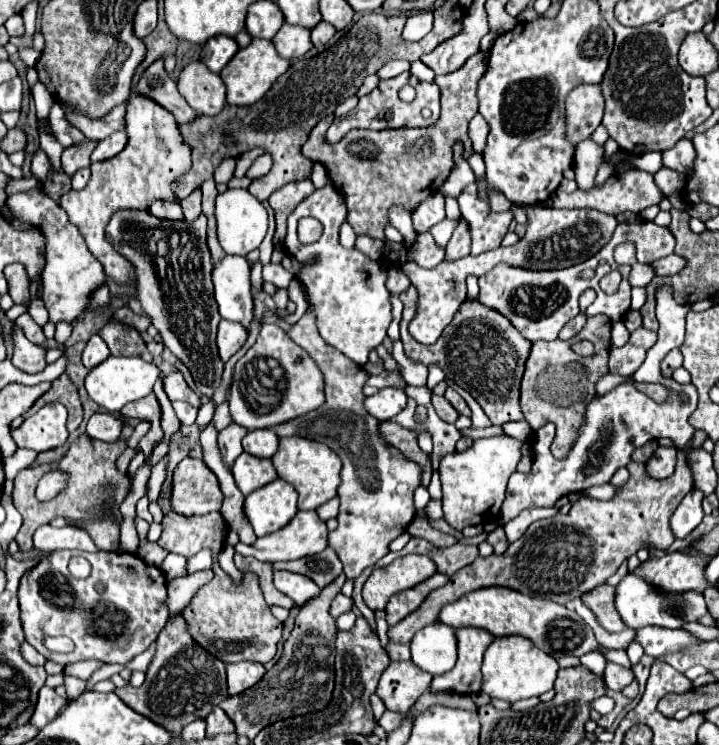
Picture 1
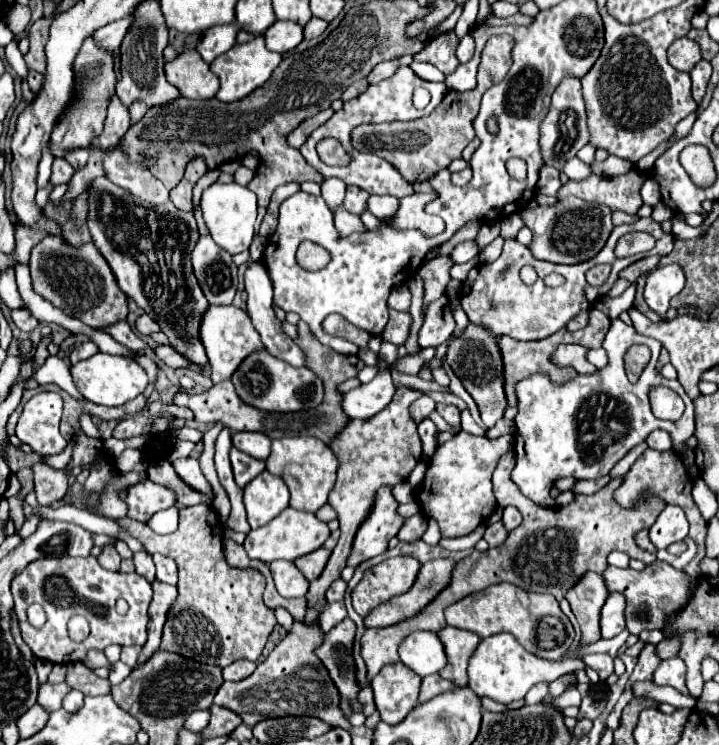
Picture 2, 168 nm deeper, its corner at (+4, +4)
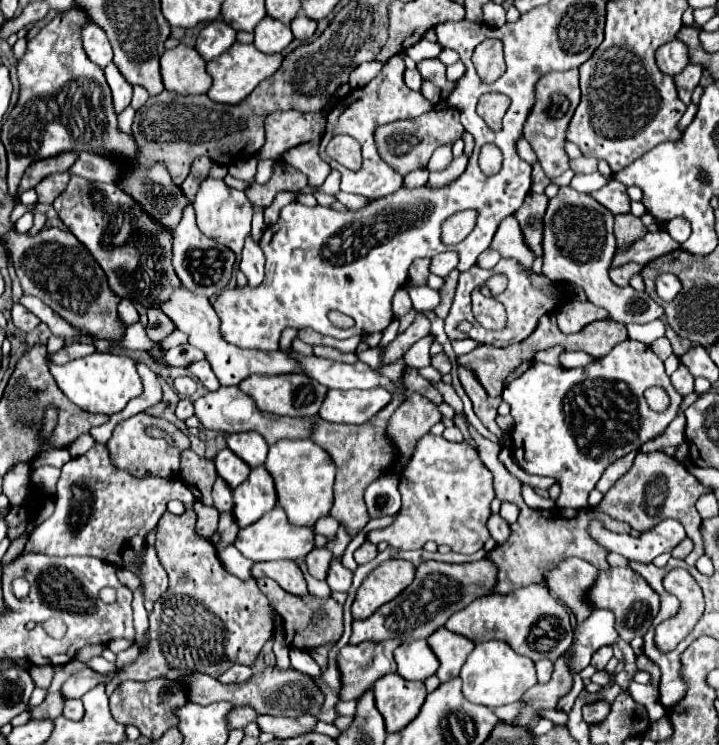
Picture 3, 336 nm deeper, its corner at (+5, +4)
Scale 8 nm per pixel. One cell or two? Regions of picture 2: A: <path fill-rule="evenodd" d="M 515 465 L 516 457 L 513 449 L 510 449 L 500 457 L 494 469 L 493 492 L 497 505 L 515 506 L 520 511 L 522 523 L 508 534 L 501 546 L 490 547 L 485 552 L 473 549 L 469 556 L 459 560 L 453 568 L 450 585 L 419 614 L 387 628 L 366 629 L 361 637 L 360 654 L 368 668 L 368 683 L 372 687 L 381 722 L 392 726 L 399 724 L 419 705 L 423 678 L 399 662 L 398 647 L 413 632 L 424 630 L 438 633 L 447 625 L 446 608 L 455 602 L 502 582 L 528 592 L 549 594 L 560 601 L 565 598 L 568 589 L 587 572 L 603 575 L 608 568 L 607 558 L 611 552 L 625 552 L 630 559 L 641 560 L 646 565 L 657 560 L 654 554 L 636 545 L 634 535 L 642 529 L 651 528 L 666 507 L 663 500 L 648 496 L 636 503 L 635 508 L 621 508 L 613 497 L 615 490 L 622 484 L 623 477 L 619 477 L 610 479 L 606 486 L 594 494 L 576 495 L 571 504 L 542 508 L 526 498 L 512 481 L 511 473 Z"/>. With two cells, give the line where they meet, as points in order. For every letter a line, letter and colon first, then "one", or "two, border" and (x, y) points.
A: two, border (398, 662), (387, 663), (368, 682)

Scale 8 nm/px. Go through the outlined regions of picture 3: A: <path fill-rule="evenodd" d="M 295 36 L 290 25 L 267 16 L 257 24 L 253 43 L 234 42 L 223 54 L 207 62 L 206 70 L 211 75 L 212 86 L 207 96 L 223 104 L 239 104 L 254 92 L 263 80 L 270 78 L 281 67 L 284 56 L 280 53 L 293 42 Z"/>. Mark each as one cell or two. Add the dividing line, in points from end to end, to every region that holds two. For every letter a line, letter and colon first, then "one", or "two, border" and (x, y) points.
A: two, border (252, 43), (266, 53), (279, 53)

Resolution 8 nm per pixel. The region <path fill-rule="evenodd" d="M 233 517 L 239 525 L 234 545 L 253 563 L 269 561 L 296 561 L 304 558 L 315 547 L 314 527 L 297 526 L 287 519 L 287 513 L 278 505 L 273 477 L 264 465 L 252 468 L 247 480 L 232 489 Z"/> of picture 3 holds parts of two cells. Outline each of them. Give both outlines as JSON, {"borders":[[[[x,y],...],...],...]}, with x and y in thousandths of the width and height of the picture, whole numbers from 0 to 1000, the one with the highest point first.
{"borders":[[[[367,624],[350,628],[344,644],[323,656],[324,694],[338,710],[362,698],[367,690],[387,679],[380,640]]],[[[385,679],[367,690],[362,698],[332,710],[325,732],[341,749],[352,756],[374,753],[412,753],[423,749],[438,734],[437,707],[413,706],[399,697],[399,689],[392,679]]]]}

